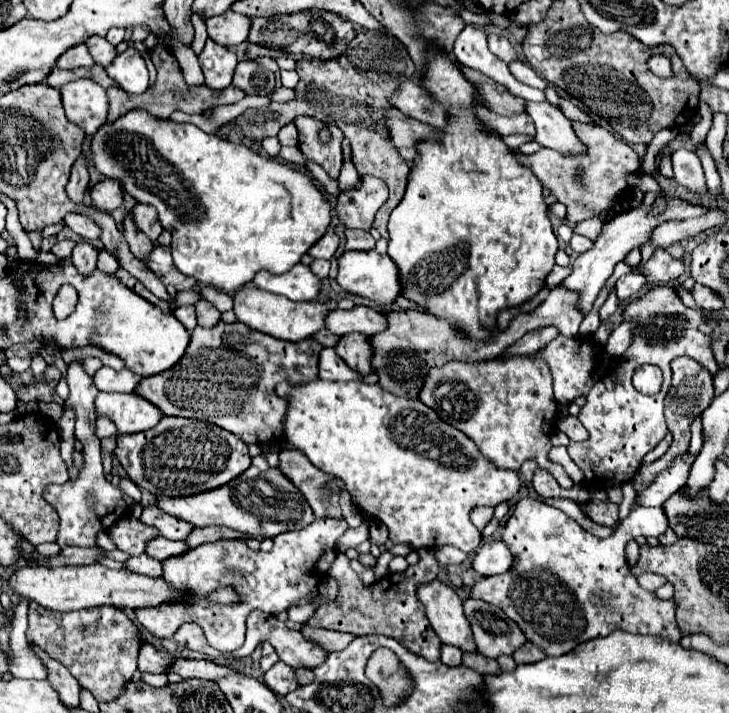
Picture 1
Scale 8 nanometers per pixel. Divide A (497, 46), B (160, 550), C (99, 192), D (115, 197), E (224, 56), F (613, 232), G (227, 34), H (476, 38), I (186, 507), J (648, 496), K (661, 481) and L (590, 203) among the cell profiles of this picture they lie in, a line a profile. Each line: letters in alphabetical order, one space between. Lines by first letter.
A
B
C D
E
F
G
H
I
J K
L

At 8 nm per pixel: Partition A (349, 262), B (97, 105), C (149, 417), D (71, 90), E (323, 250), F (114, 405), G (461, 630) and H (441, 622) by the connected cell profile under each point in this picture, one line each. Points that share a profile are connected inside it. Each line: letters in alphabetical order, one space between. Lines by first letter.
A
B D
C F
E
G H

